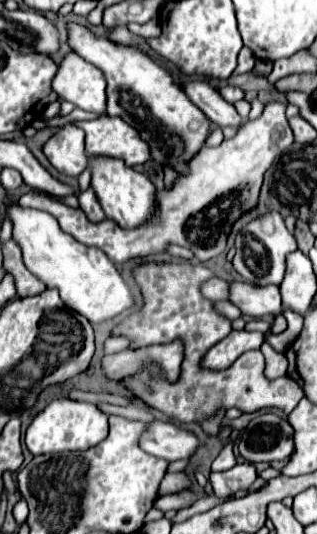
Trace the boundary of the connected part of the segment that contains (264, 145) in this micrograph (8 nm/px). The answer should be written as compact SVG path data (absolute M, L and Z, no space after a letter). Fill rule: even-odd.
M268 103L264 107L264 113L256 121L246 121L232 139L224 139L218 147L204 145L190 159L188 171L178 175L170 189L156 191L154 215L134 229L122 229L110 219L90 223L80 209L68 207L48 195L40 195L34 191L22 195L18 203L54 215L62 231L70 233L80 243L96 245L114 263L160 253L166 249L168 243L188 247L198 261L208 261L226 251L230 223L234 223L234 219L238 219L244 211L256 207L262 187L262 175L268 171L270 163L274 163L274 159L294 143L294 135L290 131L284 111L284 103Z

